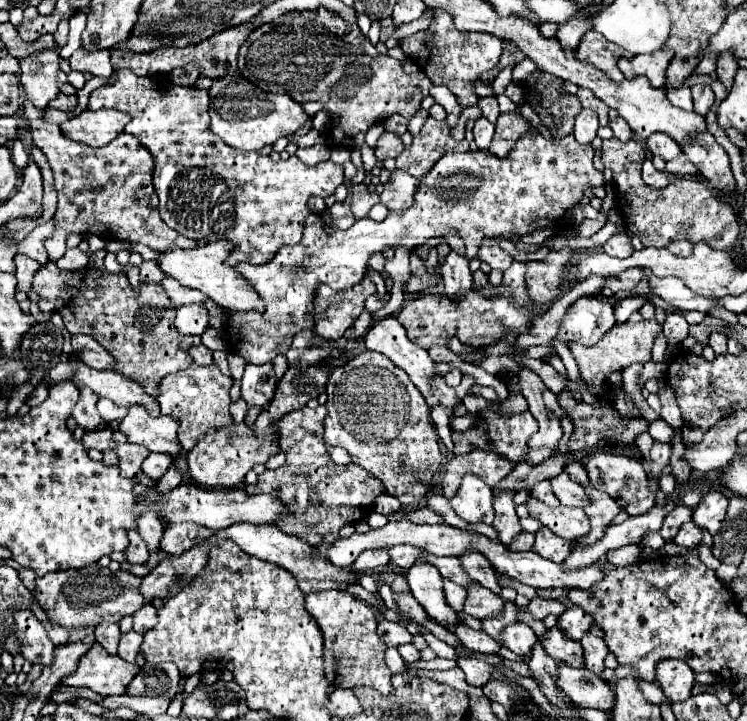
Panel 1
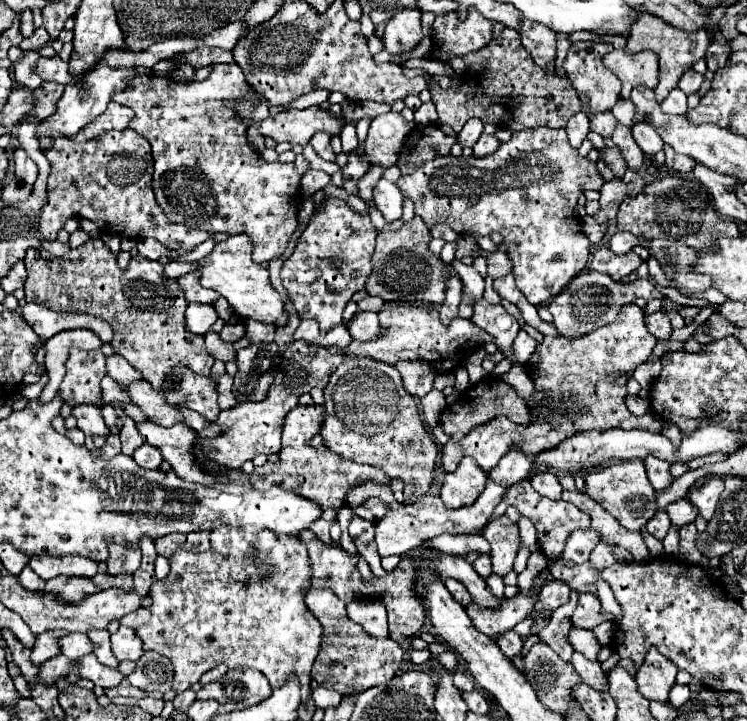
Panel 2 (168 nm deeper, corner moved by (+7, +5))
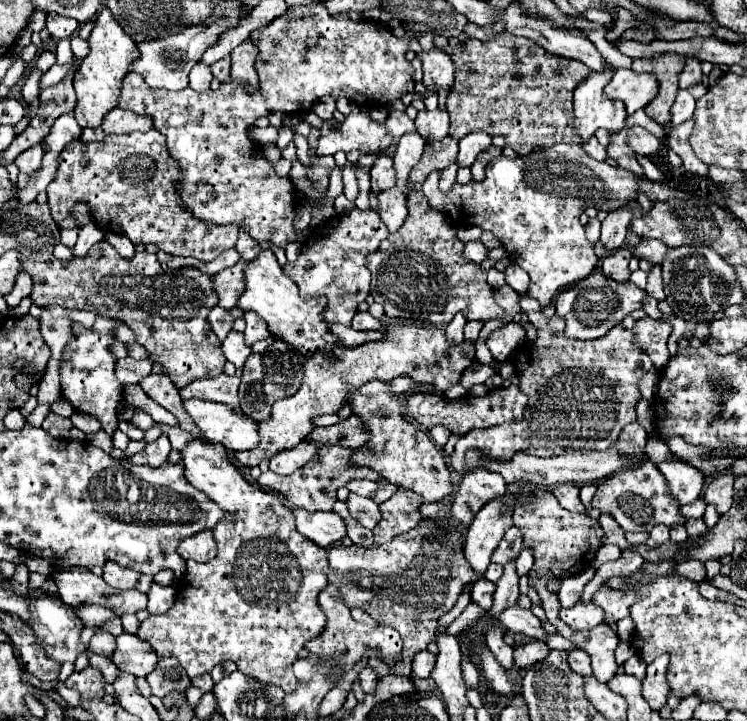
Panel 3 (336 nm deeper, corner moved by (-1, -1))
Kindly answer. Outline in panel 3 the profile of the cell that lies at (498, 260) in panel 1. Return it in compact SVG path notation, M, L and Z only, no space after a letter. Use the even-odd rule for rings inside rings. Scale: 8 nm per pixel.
M510 265L506 271L506 283L516 291L516 293L526 293L528 291L528 283L530 283L530 279L528 279L528 273L524 271L524 269L520 269L518 265Z

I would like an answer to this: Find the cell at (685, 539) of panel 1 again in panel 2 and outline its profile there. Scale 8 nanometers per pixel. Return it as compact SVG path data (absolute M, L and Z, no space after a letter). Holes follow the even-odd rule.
M680 499L680 501L672 503L672 505L666 509L666 513L668 513L672 525L678 527L678 529L684 527L686 523L694 523L694 519L696 519L696 515L698 515L696 507L694 507L692 503L688 503L688 499Z

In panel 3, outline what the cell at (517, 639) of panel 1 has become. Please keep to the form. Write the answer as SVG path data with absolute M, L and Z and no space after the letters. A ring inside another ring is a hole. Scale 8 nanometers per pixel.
M530 641L530 643L524 643L520 647L514 649L514 663L518 667L530 667L542 659L546 659L546 655L550 653L548 645L542 643L542 641Z

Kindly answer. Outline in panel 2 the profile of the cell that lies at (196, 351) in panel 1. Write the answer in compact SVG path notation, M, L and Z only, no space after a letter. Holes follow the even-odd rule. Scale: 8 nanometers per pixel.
M206 333L204 335L204 341L206 341L206 349L208 349L208 353L214 357L214 359L220 359L220 361L232 361L236 355L234 355L234 351L232 351L232 343L226 343L226 341L222 341L220 339L220 335L218 333Z

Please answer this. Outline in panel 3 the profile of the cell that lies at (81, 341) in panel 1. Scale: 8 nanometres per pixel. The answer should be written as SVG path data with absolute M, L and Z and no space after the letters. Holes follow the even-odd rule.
M148 375L146 379L142 379L138 383L142 387L142 391L152 397L156 403L160 403L164 409L168 409L178 421L180 421L180 427L188 433L192 433L196 439L200 441L206 441L204 437L198 437L198 427L186 417L186 411L182 409L182 399L178 395L178 389L174 387L174 383L164 377L164 375Z

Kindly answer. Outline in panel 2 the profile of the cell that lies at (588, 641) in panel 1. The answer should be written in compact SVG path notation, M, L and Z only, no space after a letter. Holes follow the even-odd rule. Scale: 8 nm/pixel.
M574 653L572 659L570 659L570 663L574 665L576 673L580 675L580 679L582 679L584 683L588 683L588 685L594 687L594 689L608 691L608 679L606 679L606 675L604 675L600 663L582 657L582 653Z

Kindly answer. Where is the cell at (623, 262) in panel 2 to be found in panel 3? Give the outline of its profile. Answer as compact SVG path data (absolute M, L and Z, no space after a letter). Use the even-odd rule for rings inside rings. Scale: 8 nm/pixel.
M628 247L614 249L608 257L602 259L602 273L614 281L628 281L630 269L628 263L632 259L632 251Z

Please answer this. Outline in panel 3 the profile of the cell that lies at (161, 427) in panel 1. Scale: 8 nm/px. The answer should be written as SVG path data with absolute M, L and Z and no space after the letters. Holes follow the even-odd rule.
M194 439L182 449L182 461L186 479L200 491L204 491L222 511L230 513L232 519L222 519L214 527L214 539L218 543L218 555L208 563L186 561L186 575L178 581L178 595L172 609L164 615L150 615L140 623L138 637L146 639L158 657L176 657L188 677L210 673L214 665L222 661L234 661L236 667L264 683L278 685L282 689L296 689L296 677L292 665L298 659L298 651L304 643L318 637L326 625L326 615L318 607L318 593L328 585L326 549L306 541L294 529L294 513L278 499L278 495L262 491L248 483L240 471L228 459L228 451L222 445L202 443Z

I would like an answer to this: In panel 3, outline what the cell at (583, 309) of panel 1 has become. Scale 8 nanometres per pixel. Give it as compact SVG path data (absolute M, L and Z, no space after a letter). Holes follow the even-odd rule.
M594 271L590 273L590 277L578 281L574 287L564 289L556 297L554 305L556 305L556 315L566 319L566 337L588 341L588 339L602 337L612 327L616 327L626 315L640 309L644 295L646 291L636 287L632 281L626 281L626 283L610 281L600 271Z

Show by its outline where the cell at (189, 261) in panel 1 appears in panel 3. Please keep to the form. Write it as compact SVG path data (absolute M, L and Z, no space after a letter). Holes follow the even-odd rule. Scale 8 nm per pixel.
M260 251L256 259L252 259L246 267L246 289L238 299L238 307L242 311L258 313L266 323L272 335L290 343L298 353L310 357L322 351L326 357L336 357L334 349L340 345L338 337L330 333L328 323L324 321L326 297L310 297L302 299L298 295L298 285L282 271L272 251Z

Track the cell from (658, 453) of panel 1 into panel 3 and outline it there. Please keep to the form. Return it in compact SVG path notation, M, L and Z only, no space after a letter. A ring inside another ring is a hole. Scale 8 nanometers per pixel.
M676 459L676 461L658 463L658 469L666 477L666 481L670 483L672 495L682 505L694 503L700 497L702 487L704 487L704 475L696 467Z

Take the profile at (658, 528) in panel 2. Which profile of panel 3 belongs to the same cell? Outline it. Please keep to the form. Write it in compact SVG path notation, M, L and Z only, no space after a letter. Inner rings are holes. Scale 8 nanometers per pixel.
M656 525L656 527L650 531L650 535L648 535L648 539L644 541L644 545L646 545L648 549L660 547L662 543L668 541L668 533L670 533L670 529L668 529L666 525Z

